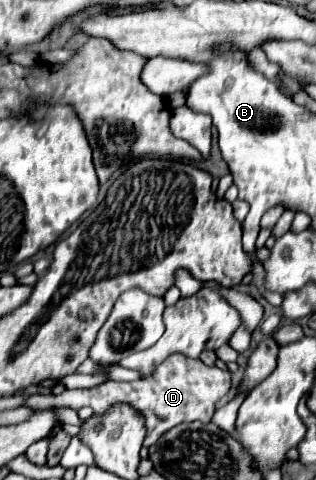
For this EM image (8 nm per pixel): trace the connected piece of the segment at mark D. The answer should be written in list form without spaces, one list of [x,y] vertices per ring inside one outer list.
[[[172,355],[164,363],[160,363],[150,377],[144,377],[140,381],[106,381],[94,389],[74,389],[64,391],[62,395],[32,395],[24,401],[24,407],[30,409],[48,409],[48,407],[92,407],[94,413],[106,413],[106,409],[112,409],[118,403],[130,403],[132,409],[144,415],[146,419],[146,439],[144,447],[154,445],[168,429],[180,423],[190,421],[202,421],[210,423],[216,403],[230,391],[230,371],[222,371],[218,367],[208,367],[200,359],[188,359],[184,355]]]

